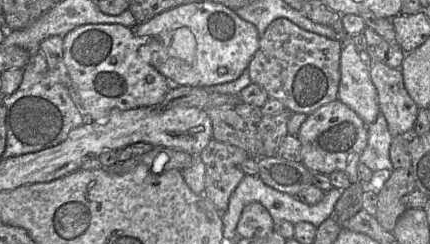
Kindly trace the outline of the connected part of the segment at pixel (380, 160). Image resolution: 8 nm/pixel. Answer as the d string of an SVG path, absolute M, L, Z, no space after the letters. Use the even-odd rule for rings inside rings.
M380 112L376 121L367 126L367 144L359 162L367 166L377 178L384 178L394 168L389 158L389 149L393 136L389 132L388 123Z

